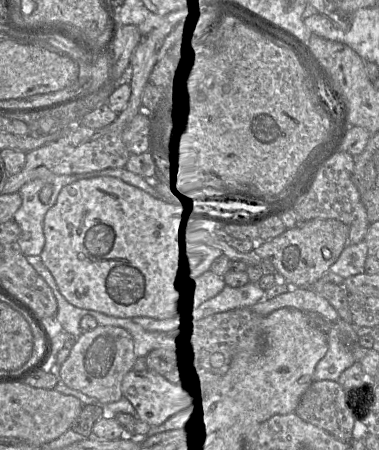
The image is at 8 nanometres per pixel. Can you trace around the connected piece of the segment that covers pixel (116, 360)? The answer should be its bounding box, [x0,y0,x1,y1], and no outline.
[60,325,136,404]

